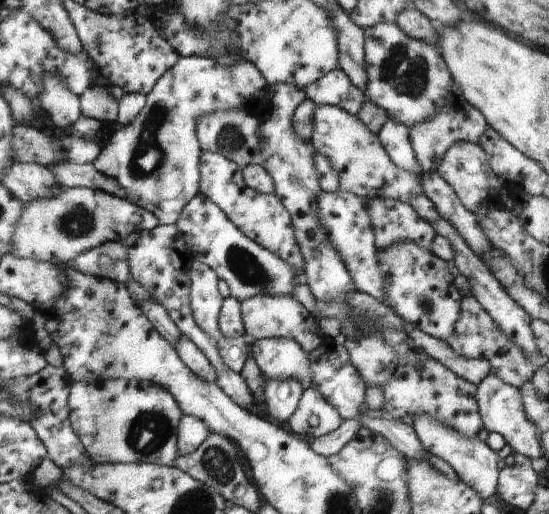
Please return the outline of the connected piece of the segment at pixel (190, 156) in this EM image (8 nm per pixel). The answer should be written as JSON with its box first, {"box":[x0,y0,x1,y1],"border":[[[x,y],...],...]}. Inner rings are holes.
{"box":[93,56,269,225],"border":[[[179,56],[178,61],[174,64],[173,68],[169,70],[157,82],[157,84],[153,88],[153,92],[146,95],[146,105],[143,106],[142,112],[135,117],[135,120],[131,122],[127,127],[121,128],[121,130],[115,130],[114,134],[111,136],[111,140],[104,147],[101,148],[101,152],[99,156],[94,160],[93,166],[104,175],[111,177],[126,193],[128,194],[128,200],[132,203],[135,203],[137,206],[143,207],[148,211],[151,211],[151,214],[154,214],[157,217],[157,220],[161,225],[175,225],[178,221],[178,218],[185,210],[187,204],[195,198],[201,192],[201,158],[203,157],[203,150],[200,142],[198,141],[197,136],[197,126],[198,120],[207,113],[220,110],[242,110],[245,106],[255,106],[257,102],[261,102],[265,96],[269,94],[269,88],[267,88],[267,84],[265,84],[265,79],[261,74],[260,70],[252,63],[247,60],[236,62],[231,66],[223,66],[221,64],[217,64],[215,62],[215,58],[209,56],[188,56],[181,57]]]}

